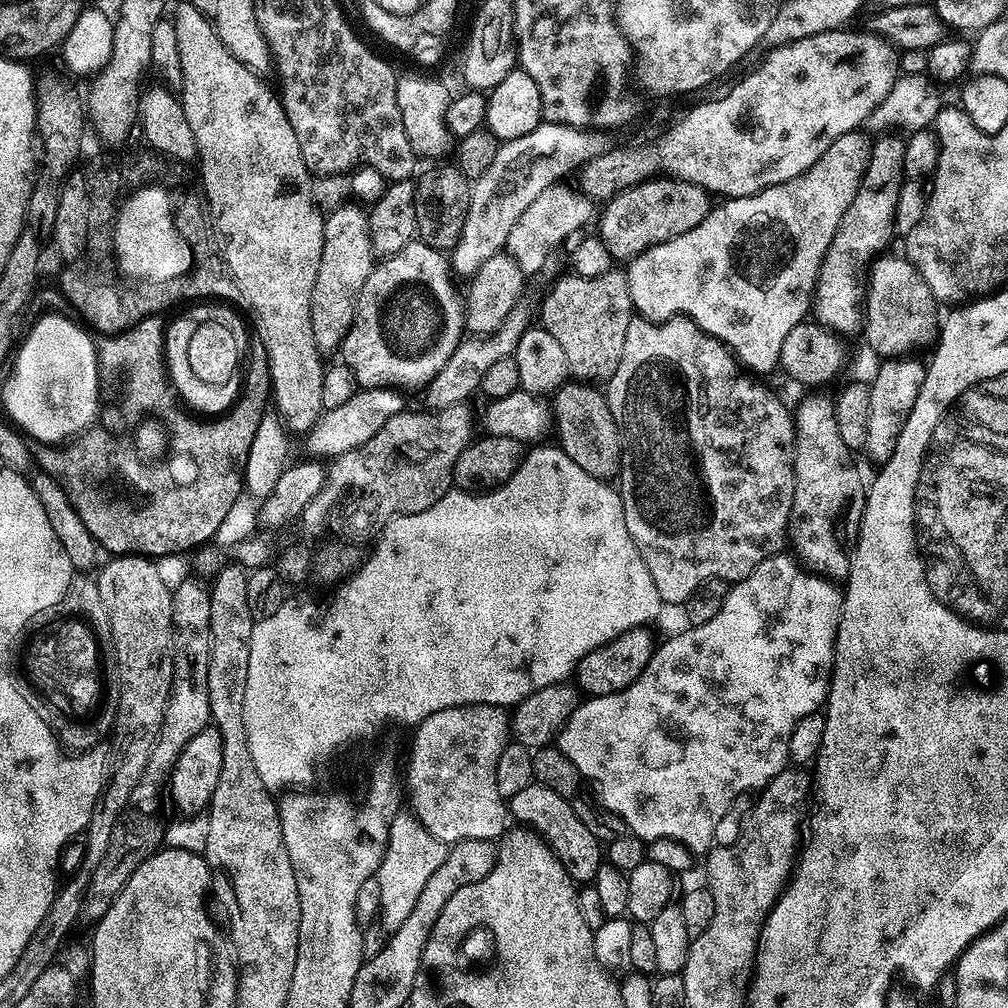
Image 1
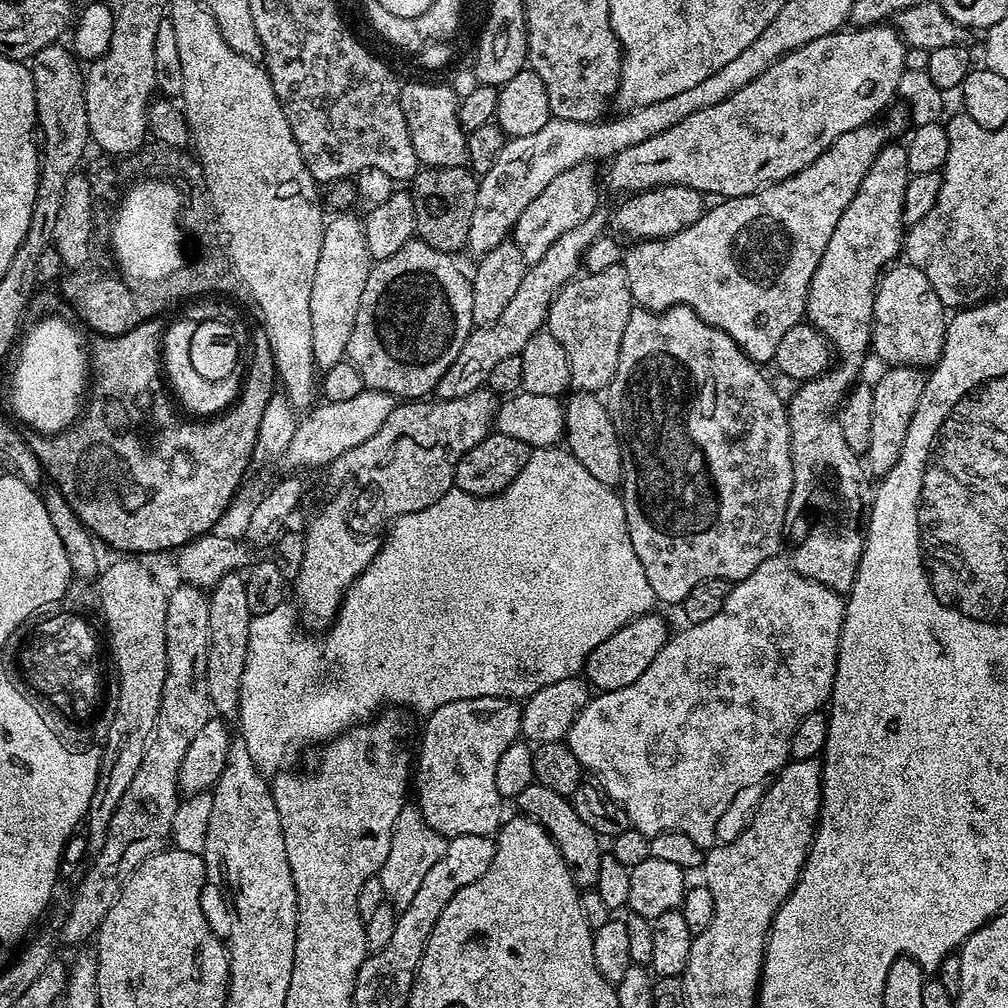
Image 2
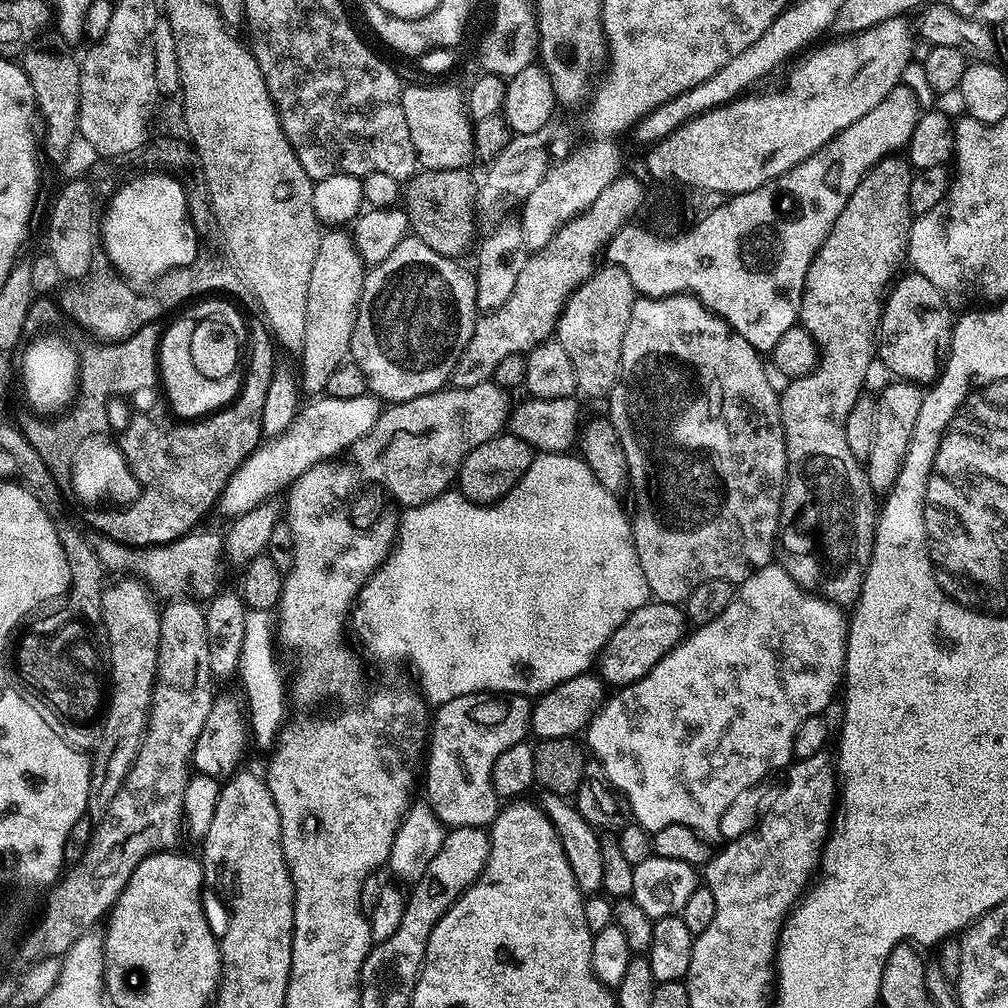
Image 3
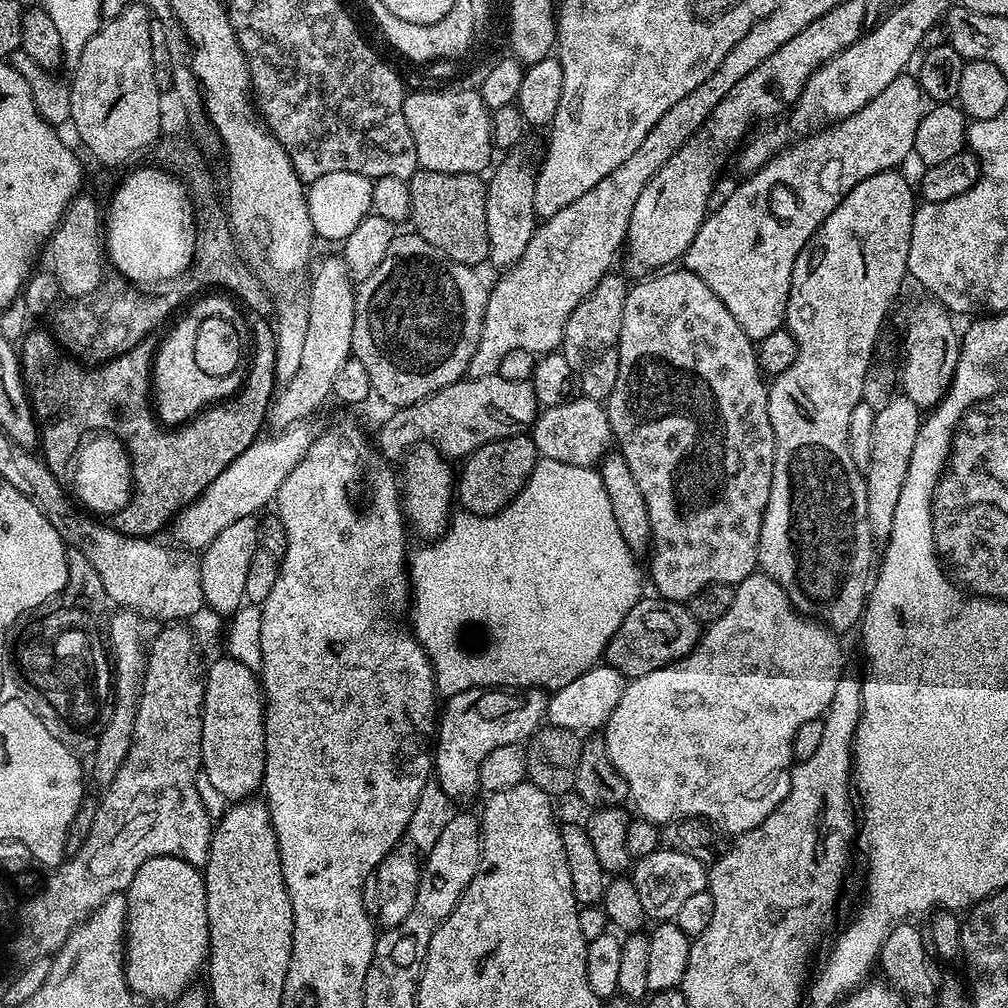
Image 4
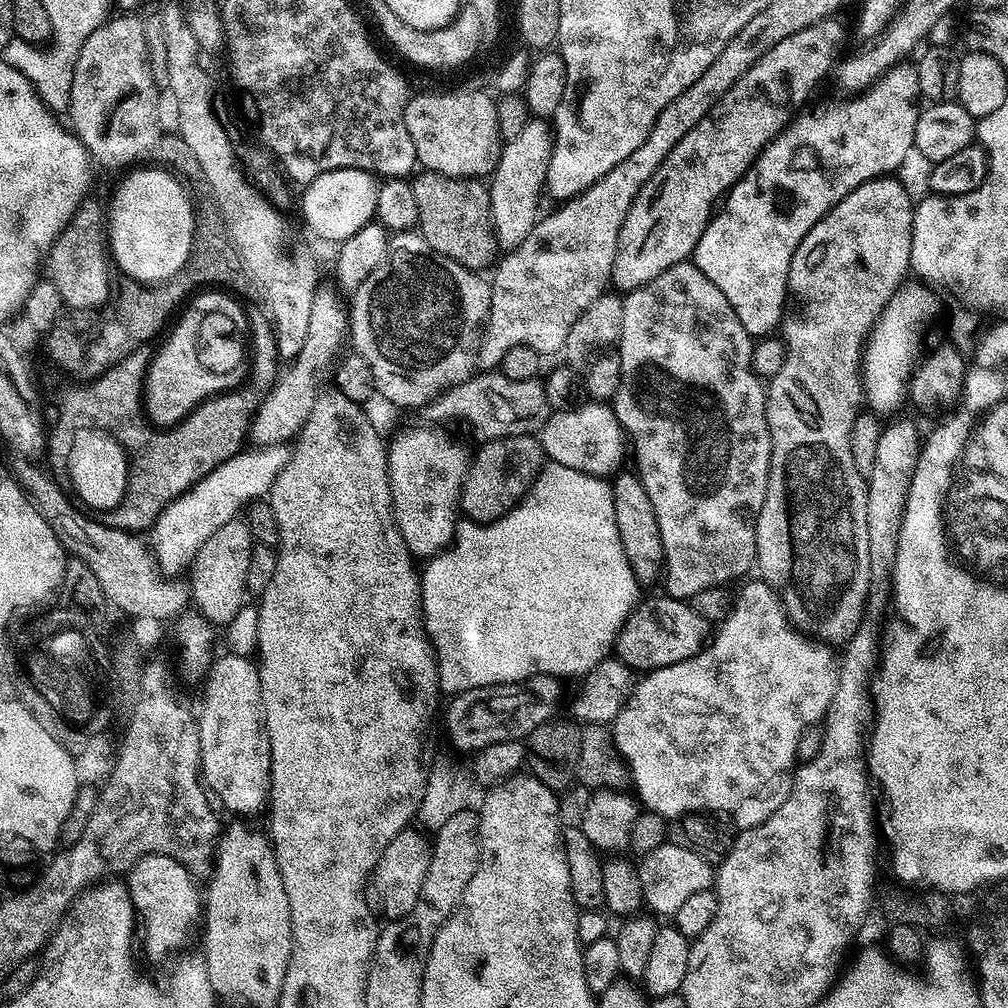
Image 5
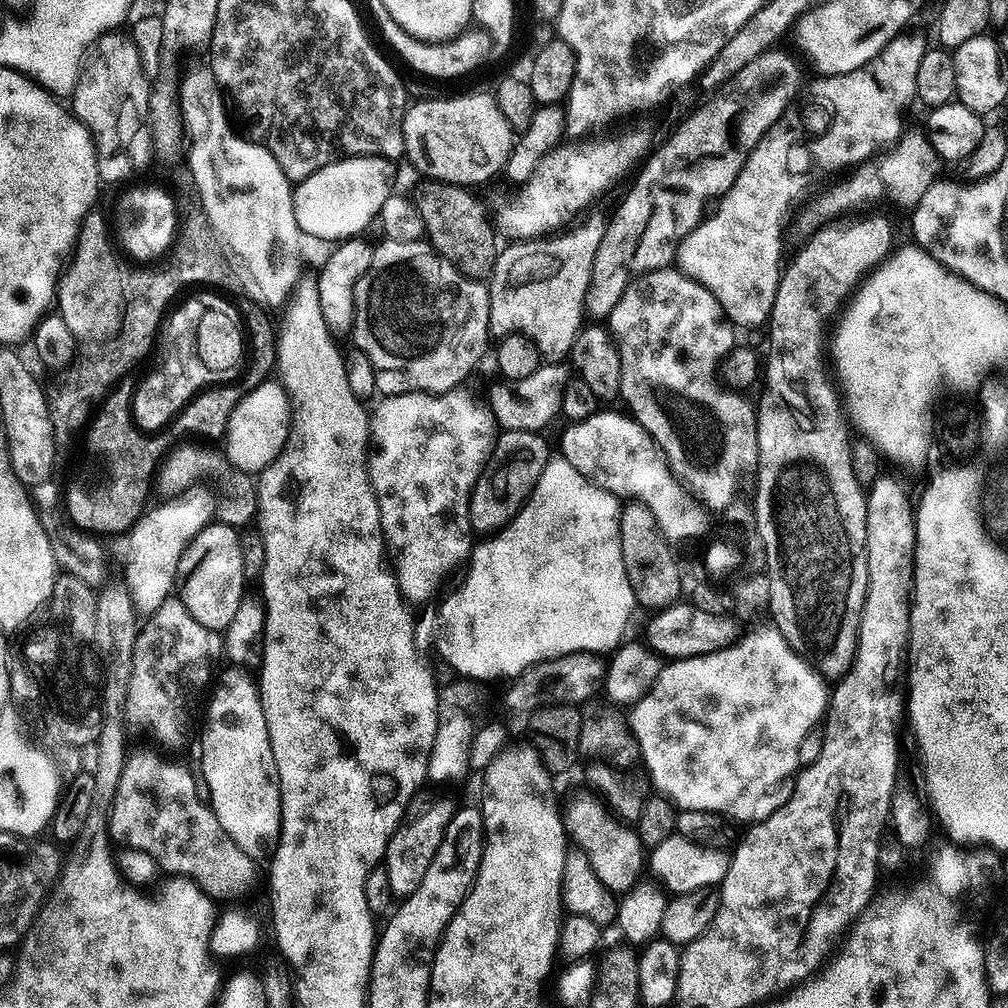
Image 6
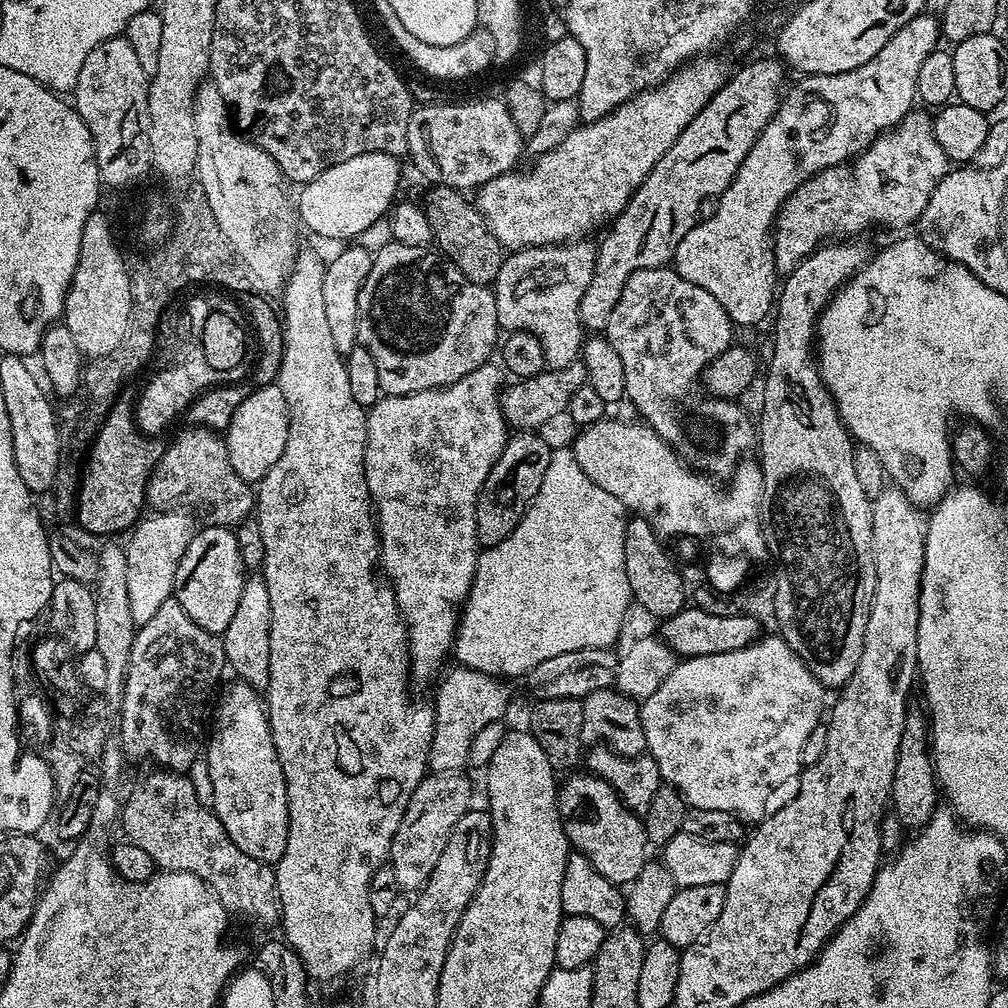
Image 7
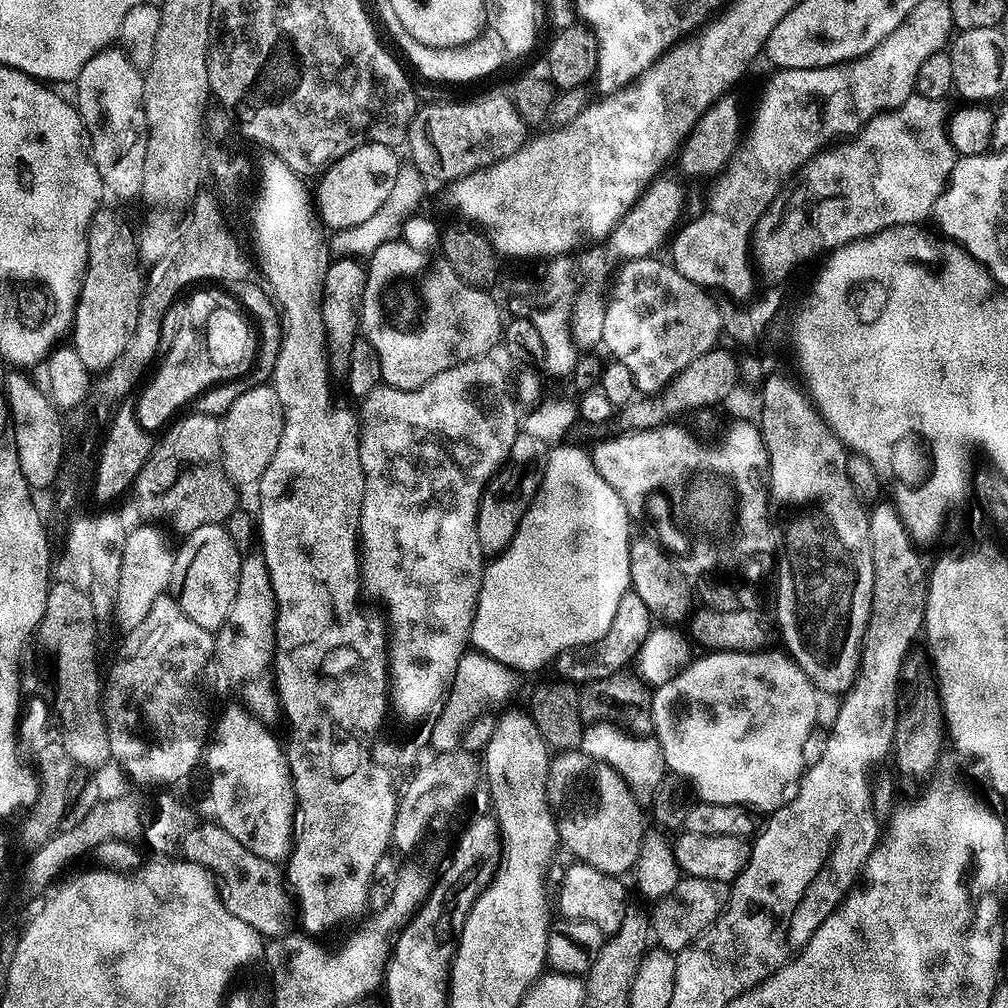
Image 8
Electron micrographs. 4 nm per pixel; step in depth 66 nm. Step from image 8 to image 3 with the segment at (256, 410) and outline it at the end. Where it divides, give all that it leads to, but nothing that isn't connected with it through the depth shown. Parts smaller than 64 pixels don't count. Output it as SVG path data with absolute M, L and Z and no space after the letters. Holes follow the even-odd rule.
M344 230L325 231L318 242L318 254L314 254L314 270L310 270L310 286L306 290L306 334L298 361L305 393L323 393L330 374L349 359L365 275L366 265L351 235Z

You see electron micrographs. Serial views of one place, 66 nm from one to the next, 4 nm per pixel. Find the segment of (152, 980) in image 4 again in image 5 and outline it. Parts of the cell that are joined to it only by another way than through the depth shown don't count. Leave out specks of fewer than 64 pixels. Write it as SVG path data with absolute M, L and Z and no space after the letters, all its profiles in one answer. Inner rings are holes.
M142 856L126 873L128 893L132 907L141 917L156 916L156 928L144 936L144 944L156 956L164 956L188 936L192 923L202 916L202 892L196 889L197 881L182 865L169 856Z

